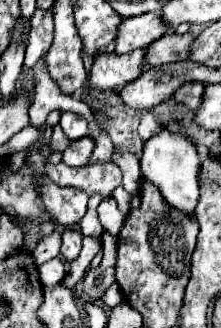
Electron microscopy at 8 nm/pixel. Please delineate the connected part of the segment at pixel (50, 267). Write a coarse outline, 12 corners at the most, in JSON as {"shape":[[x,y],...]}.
{"shape":[[61,258],[39,266],[43,284],[63,284],[65,266]]}

